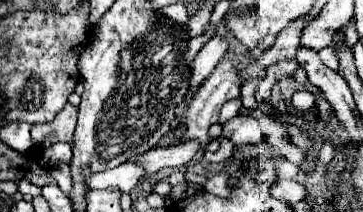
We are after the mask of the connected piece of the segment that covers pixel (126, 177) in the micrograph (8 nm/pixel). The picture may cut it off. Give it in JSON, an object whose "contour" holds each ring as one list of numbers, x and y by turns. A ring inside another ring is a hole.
{"contour":[[125,162,117,168,91,174,87,178,87,186,89,188,119,188,121,192,131,192,133,184,137,184,141,176,145,176,145,170,141,166]]}

